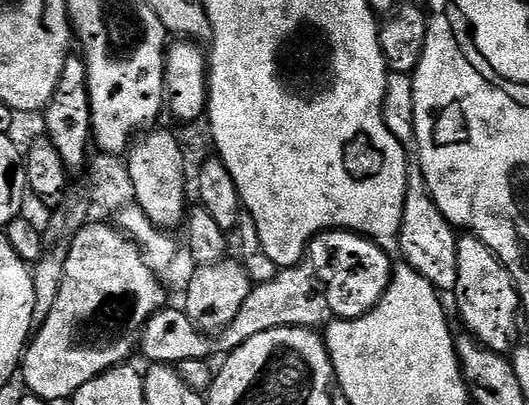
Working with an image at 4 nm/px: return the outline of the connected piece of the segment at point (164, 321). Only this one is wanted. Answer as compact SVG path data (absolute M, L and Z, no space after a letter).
M301 262L292 268L281 268L272 281L257 284L252 293L242 302L242 310L238 310L234 322L226 326L213 338L207 332L200 332L190 322L190 318L179 307L165 306L153 314L144 325L138 336L138 348L148 362L169 366L179 366L190 358L208 360L216 351L221 354L233 352L238 346L250 342L254 334L262 334L275 328L307 328L315 329L316 324L325 323L324 316L329 315L327 302L321 285L316 279L315 270L308 262Z

